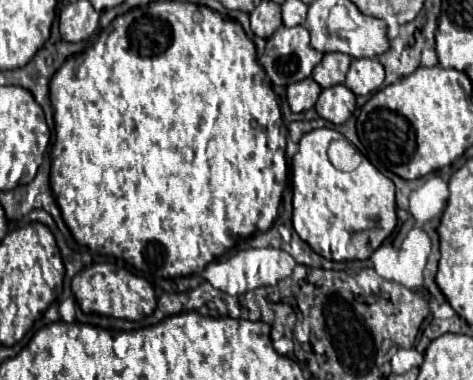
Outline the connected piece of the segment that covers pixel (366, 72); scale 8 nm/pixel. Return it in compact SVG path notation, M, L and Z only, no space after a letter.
M355 58L347 72L345 86L355 94L371 94L381 88L385 70L377 58Z

